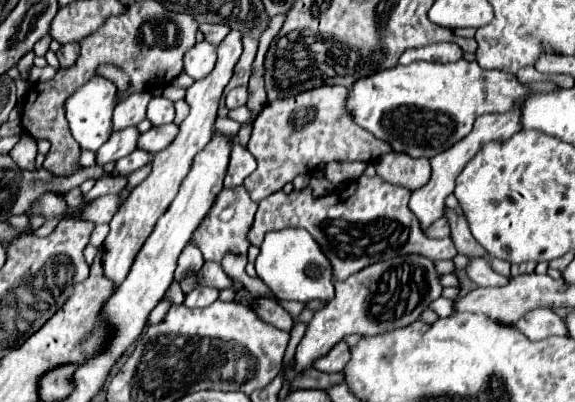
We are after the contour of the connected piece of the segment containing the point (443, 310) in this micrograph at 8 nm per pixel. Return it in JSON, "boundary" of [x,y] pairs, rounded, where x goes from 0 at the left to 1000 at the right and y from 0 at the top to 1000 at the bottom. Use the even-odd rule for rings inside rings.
{"boundary":[[[762,741],[762,746],[755,746],[748,761],[744,761],[748,771],[755,771],[765,791],[776,791],[776,786],[783,786],[790,771],[786,771],[786,746],[776,746],[776,741]]]}

